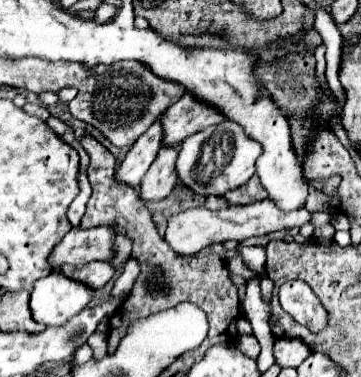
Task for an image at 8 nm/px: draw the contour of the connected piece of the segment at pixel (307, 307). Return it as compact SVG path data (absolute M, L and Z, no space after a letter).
M292 280L284 283L280 286L278 298L280 306L312 332L320 332L326 326L326 310L306 282Z

